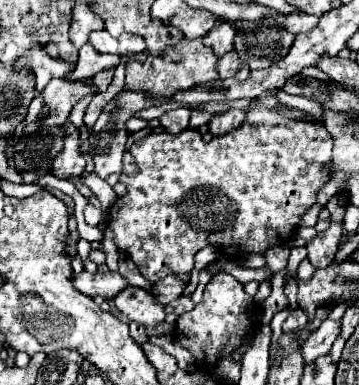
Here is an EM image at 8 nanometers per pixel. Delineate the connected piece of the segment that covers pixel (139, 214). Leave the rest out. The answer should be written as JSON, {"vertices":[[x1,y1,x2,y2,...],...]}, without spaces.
{"vertices":[[264,92,250,104,246,122,226,136,204,142,198,130,188,128,178,136,152,132,132,144,130,152,140,172,136,176,120,176,126,194,110,206,108,228,114,232,116,248,132,258,148,282,158,282,168,274,178,274,188,282,196,252,208,244,216,244,228,258,240,260,250,252,264,254,272,246,290,242,300,216,314,206,318,190,328,182,322,164,332,158,332,140,322,122,286,118,280,106,274,92]]}

